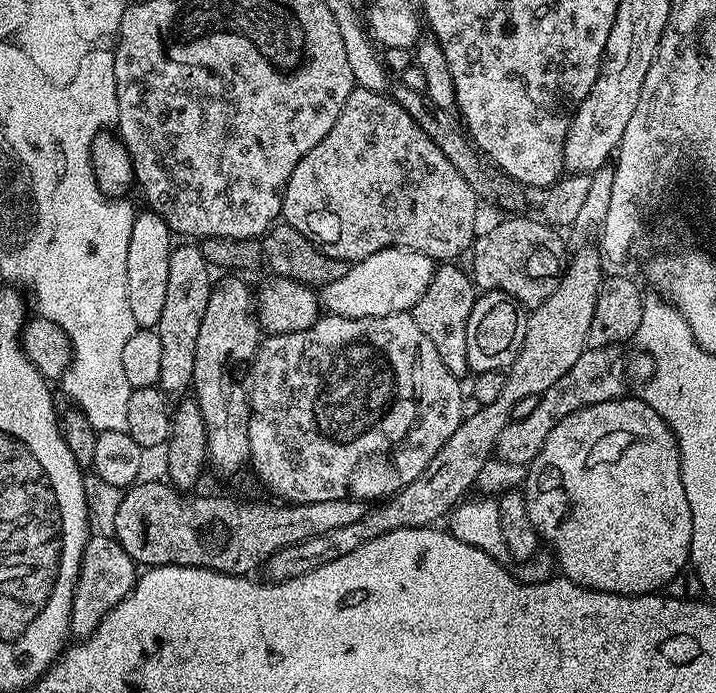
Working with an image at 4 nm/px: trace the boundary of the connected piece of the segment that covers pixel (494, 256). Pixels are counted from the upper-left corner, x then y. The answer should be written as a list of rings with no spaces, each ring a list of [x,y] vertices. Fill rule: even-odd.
[[[516,214],[505,218],[490,234],[477,236],[471,249],[470,275],[480,290],[495,290],[510,294],[525,309],[536,308],[560,284],[566,267],[564,240],[559,231],[543,219],[527,220],[527,215]]]

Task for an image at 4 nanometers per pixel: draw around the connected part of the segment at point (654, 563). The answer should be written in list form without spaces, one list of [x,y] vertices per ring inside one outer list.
[[[642,398],[628,400],[607,400],[579,408],[558,422],[558,426],[550,432],[550,438],[538,450],[538,454],[527,465],[528,481],[522,484],[522,491],[528,503],[530,522],[534,522],[534,530],[539,534],[541,541],[554,553],[558,568],[567,579],[583,588],[593,588],[599,592],[613,592],[619,596],[647,596],[659,593],[672,579],[679,577],[689,567],[692,551],[692,519],[690,518],[690,502],[686,502],[686,490],[682,486],[680,477],[680,451],[676,445],[676,435],[671,426],[665,422]]]

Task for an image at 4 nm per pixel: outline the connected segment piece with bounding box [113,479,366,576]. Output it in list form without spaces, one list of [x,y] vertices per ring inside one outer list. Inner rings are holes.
[[[144,480],[133,483],[120,497],[120,505],[118,506],[117,517],[114,520],[114,539],[122,546],[122,550],[126,550],[126,554],[130,554],[130,558],[138,566],[147,566],[148,568],[157,568],[163,564],[177,564],[178,566],[190,566],[191,568],[209,568],[215,572],[221,572],[227,576],[248,576],[252,574],[255,568],[259,569],[272,553],[282,550],[291,544],[302,542],[306,538],[314,538],[327,534],[329,530],[334,530],[338,526],[350,526],[354,522],[358,522],[358,518],[362,518],[366,511],[366,504],[363,500],[347,500],[346,498],[338,498],[330,502],[310,502],[309,504],[289,504],[287,502],[272,502],[276,504],[259,504],[256,500],[244,500],[241,504],[235,504],[232,500],[227,500],[224,496],[196,496],[185,494],[183,491],[172,487],[171,483],[160,480]]]

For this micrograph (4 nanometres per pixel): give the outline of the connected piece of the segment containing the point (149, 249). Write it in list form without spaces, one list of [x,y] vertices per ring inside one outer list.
[[[143,211],[135,213],[134,226],[130,230],[130,250],[126,250],[126,294],[137,329],[155,329],[162,318],[162,306],[166,303],[166,282],[170,279],[174,236],[157,212]]]

